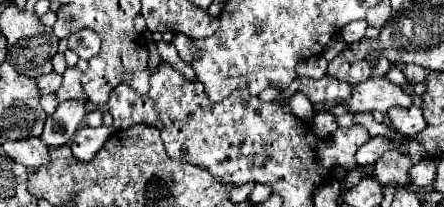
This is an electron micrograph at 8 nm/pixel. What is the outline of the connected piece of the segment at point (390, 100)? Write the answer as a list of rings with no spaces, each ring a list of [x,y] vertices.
[[[368,78],[366,82],[352,86],[352,96],[348,102],[342,102],[350,112],[388,112],[392,106],[412,106],[412,96],[408,96],[400,86],[392,84],[386,78]]]

